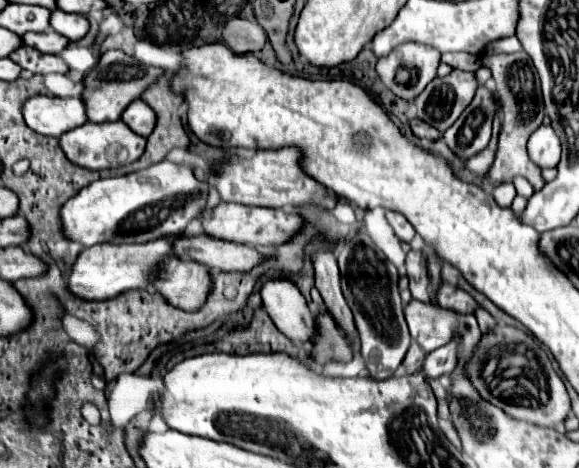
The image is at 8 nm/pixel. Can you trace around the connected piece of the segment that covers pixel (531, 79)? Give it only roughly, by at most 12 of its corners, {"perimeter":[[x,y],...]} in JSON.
{"perimeter":[[526,52],[490,54],[502,104],[486,184],[524,176],[544,186],[526,142],[544,120],[538,72]]}

